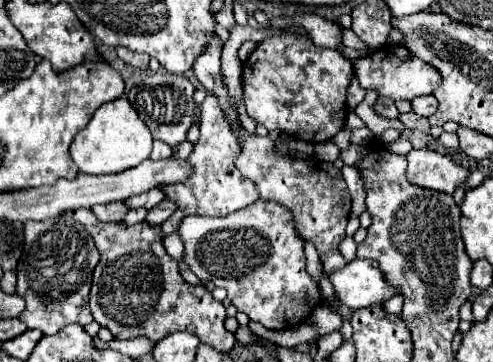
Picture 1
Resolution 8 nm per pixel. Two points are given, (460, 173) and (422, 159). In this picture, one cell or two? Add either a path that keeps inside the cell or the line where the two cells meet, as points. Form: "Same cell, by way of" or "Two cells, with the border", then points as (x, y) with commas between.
Same cell, by way of (442, 163)

